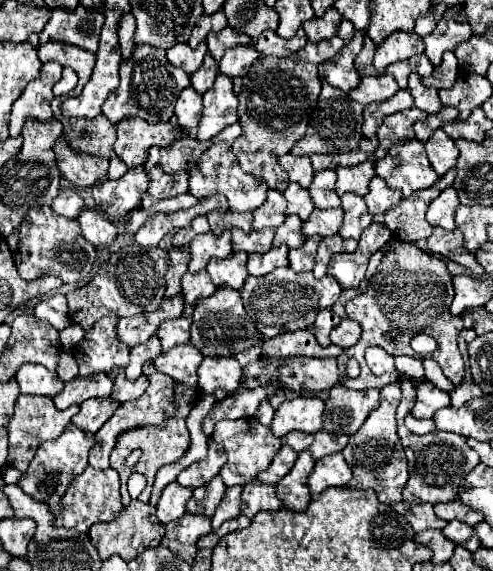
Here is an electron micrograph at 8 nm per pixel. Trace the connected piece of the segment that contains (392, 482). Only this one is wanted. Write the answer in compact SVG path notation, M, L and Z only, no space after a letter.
M399 382L387 384L385 388L381 388L381 404L377 410L373 410L367 416L367 422L363 422L363 426L349 438L349 444L343 450L343 456L349 464L349 468L353 470L353 478L349 482L351 488L359 488L359 490L373 490L379 498L379 502L383 504L393 504L393 502L401 502L401 492L403 486L407 484L407 458L403 454L399 436L397 436L397 424L395 424L395 408L399 404L401 398L401 388Z

